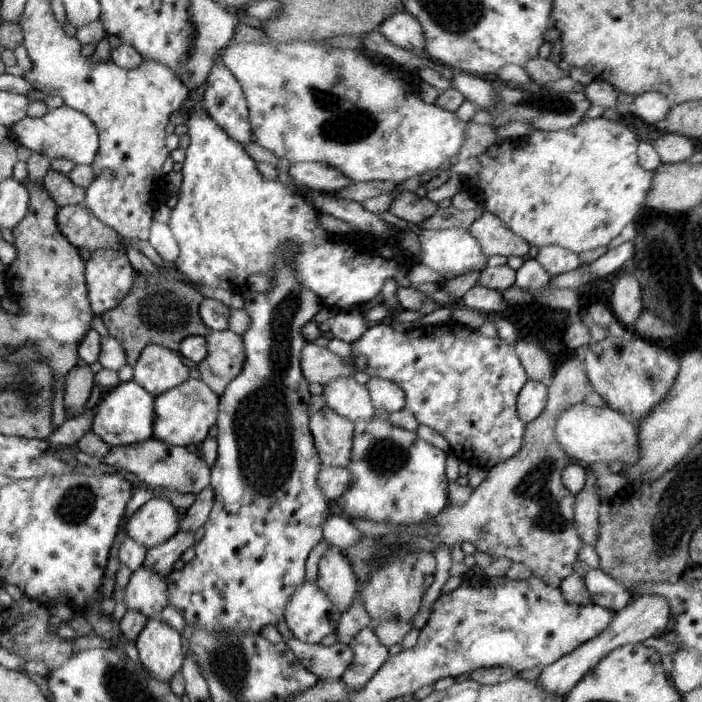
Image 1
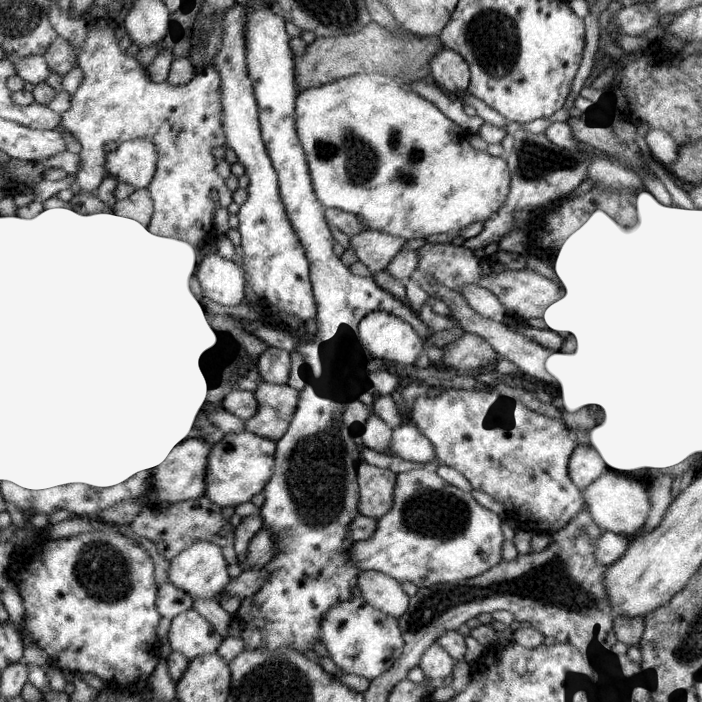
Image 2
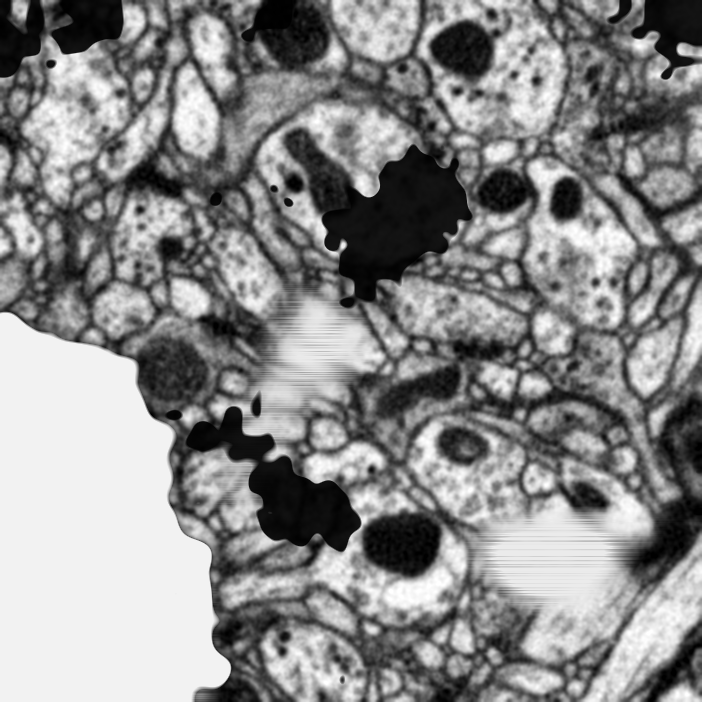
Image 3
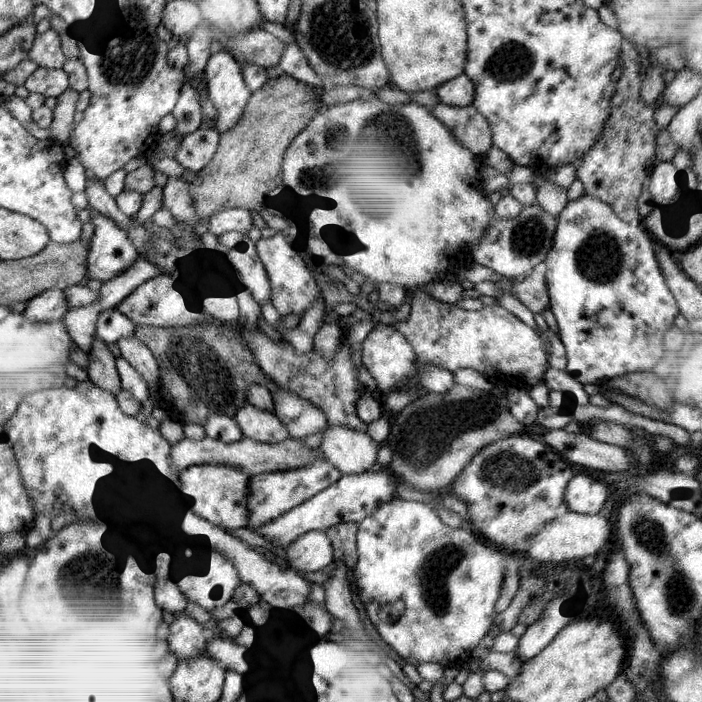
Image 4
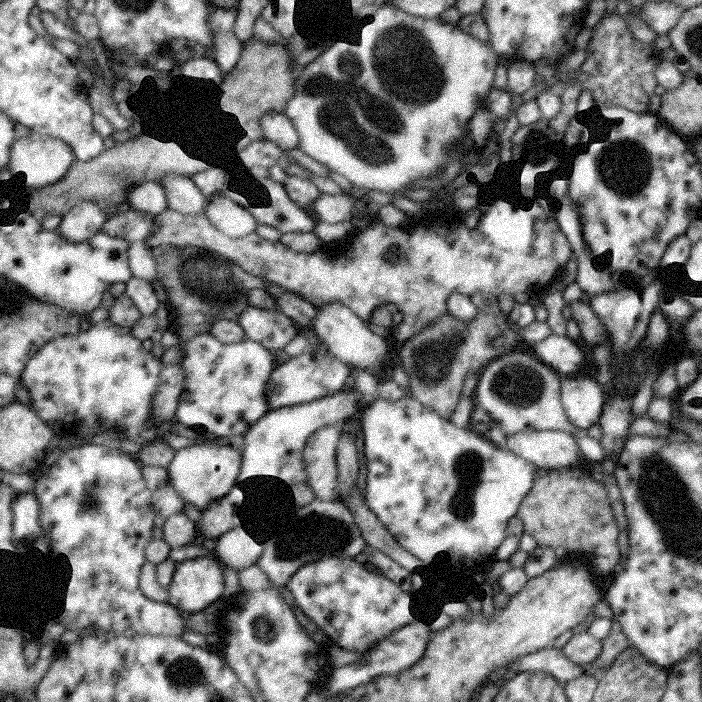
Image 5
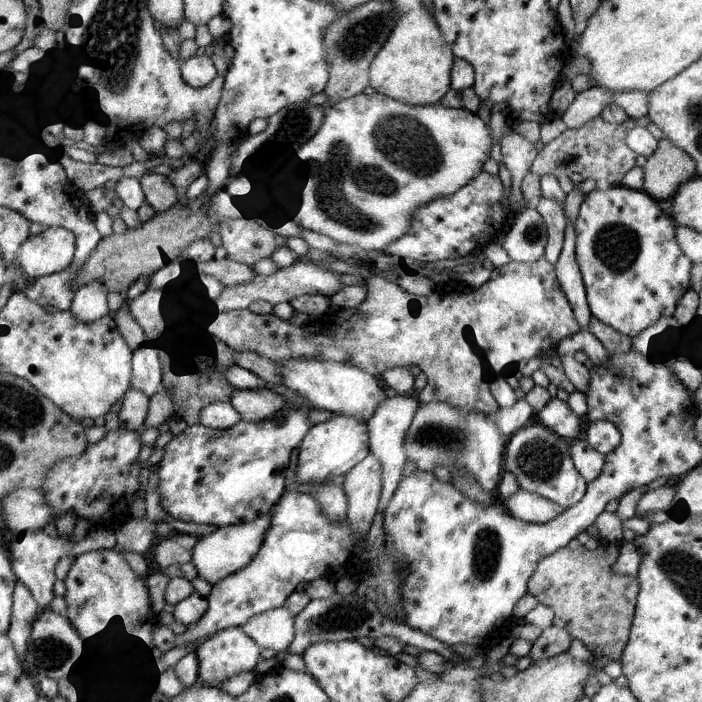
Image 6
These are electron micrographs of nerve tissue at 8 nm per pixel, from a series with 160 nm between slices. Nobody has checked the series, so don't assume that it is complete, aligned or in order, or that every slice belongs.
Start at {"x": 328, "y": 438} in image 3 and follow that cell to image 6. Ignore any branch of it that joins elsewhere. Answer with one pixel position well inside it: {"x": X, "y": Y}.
{"x": 336, "y": 388}

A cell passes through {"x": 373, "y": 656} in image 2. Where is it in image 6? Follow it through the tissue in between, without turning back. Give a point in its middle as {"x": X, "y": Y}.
{"x": 367, "y": 686}

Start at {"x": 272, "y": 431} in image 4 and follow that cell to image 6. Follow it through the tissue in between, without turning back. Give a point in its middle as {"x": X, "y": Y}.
{"x": 259, "y": 405}

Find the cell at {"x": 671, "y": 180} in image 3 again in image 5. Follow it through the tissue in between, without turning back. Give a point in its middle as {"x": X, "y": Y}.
{"x": 686, "y": 111}

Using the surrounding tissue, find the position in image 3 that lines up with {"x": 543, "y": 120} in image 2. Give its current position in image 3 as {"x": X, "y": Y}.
{"x": 518, "y": 146}

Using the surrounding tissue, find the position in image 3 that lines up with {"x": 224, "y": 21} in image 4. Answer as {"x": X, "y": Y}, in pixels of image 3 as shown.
{"x": 178, "y": 26}

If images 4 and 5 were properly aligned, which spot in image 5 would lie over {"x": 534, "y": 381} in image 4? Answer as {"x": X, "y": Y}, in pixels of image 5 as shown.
{"x": 537, "y": 289}

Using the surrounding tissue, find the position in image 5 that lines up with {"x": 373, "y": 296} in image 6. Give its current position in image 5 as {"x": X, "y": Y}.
{"x": 360, "y": 233}

